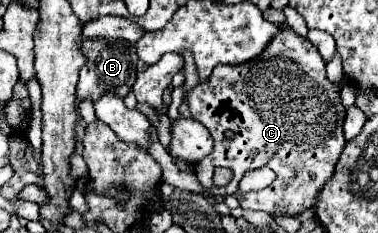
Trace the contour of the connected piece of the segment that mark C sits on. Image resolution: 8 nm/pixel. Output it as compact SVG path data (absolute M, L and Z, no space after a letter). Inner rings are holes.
M285 27L277 39L269 43L269 49L261 53L257 61L249 61L249 65L221 65L211 73L209 81L195 85L187 93L187 103L191 109L191 117L207 127L215 145L209 157L201 159L195 167L199 183L213 193L215 197L225 197L237 193L239 181L245 171L255 167L271 167L277 173L277 179L265 187L263 191L249 191L239 195L239 203L243 209L265 211L269 215L285 213L299 215L301 211L313 207L317 193L323 189L325 181L333 175L335 163L345 147L345 139L341 137L341 117L345 115L345 107L339 99L339 89L327 81L325 63L319 51L303 37L295 35L289 27ZM215 167L229 167L233 171L233 179L225 187L217 187L213 183Z

